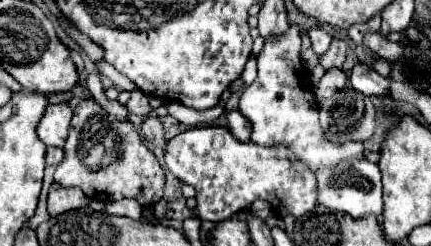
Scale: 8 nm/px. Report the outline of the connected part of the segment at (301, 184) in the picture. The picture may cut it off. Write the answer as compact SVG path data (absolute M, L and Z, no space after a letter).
M201 127L179 133L167 141L165 163L179 181L195 187L197 207L191 213L201 221L225 221L233 213L251 207L257 199L271 203L279 217L293 215L295 219L317 205L317 179L289 149L283 145L261 147L239 143L225 127Z

